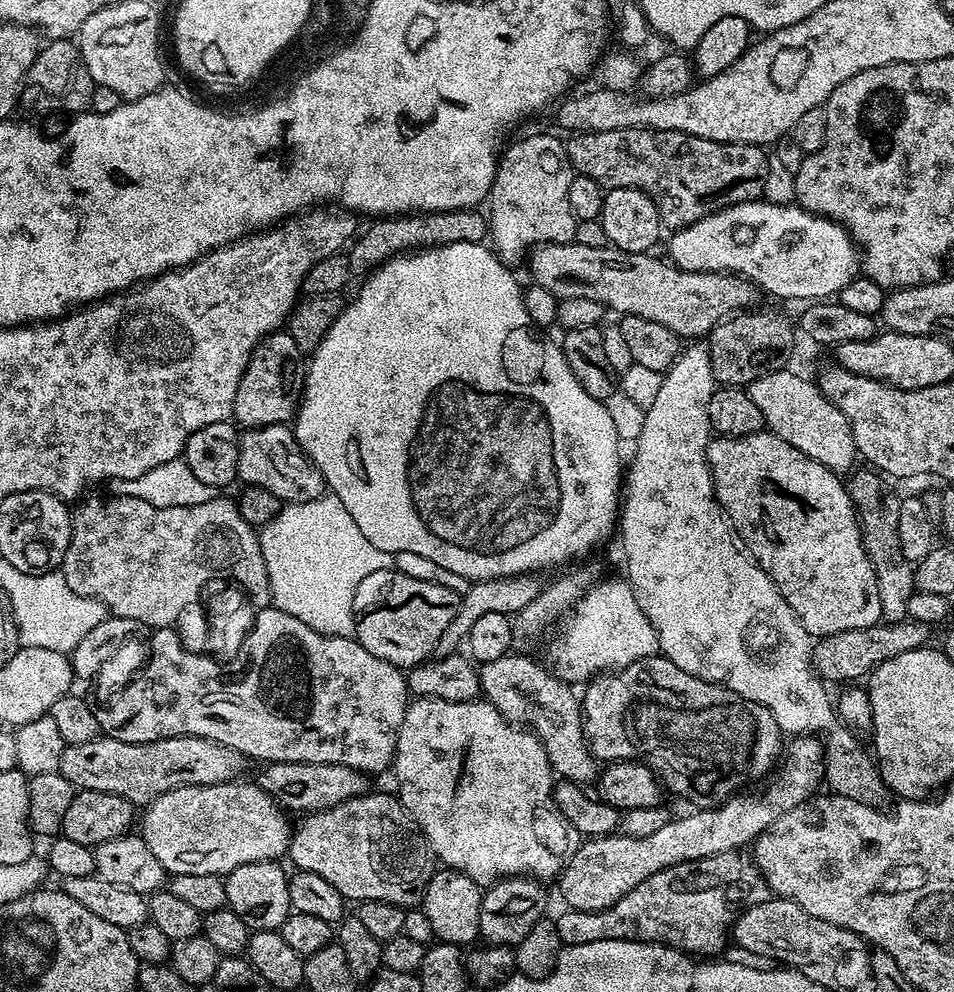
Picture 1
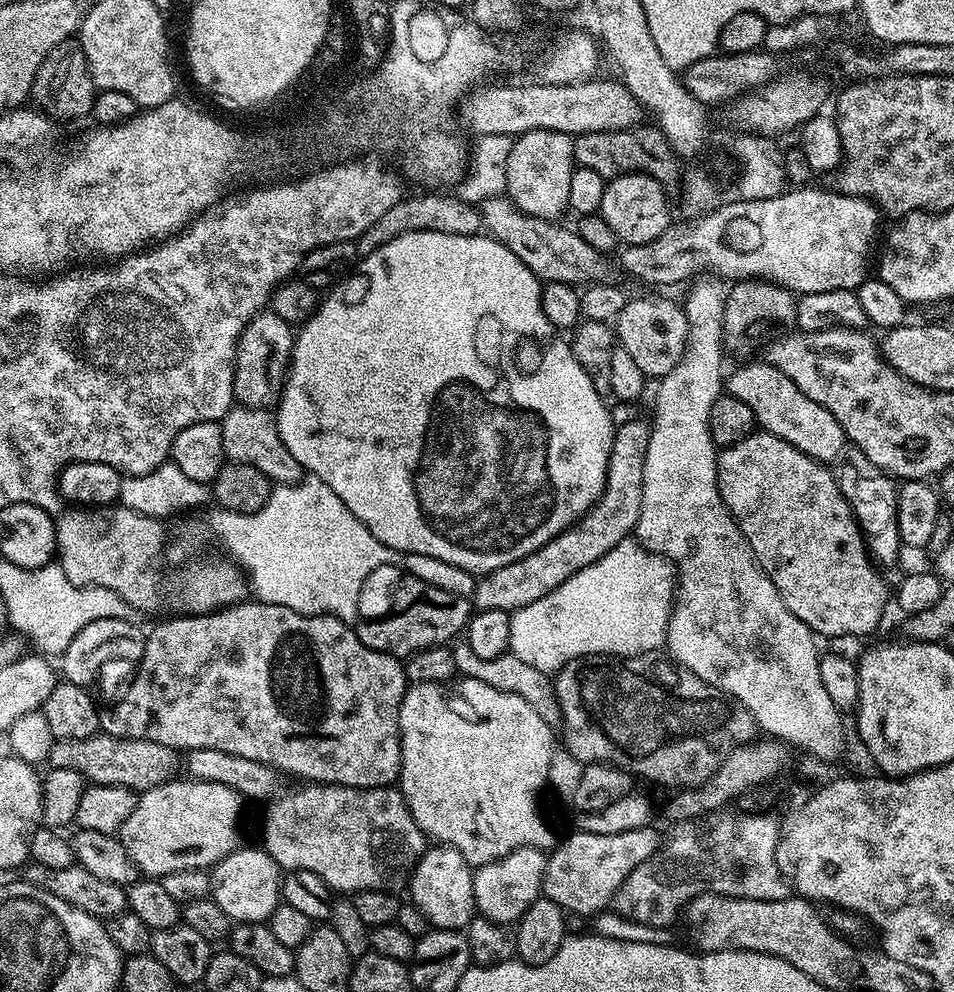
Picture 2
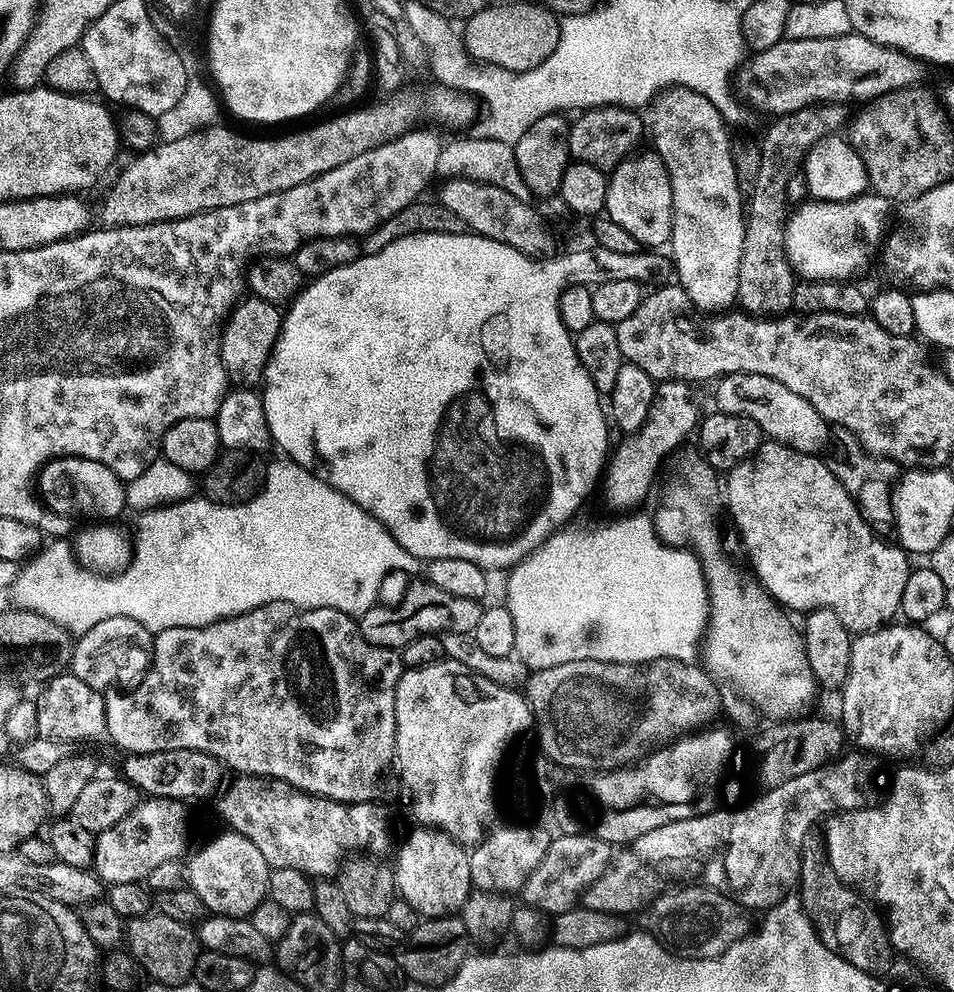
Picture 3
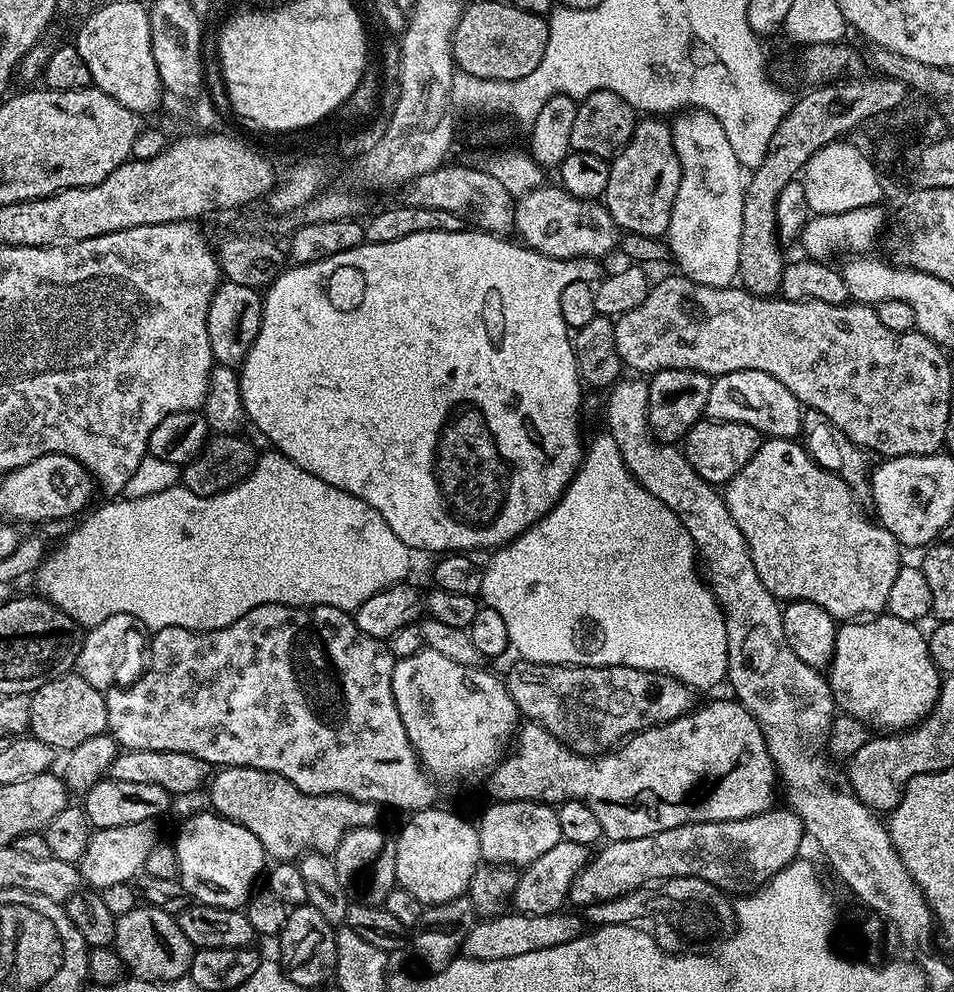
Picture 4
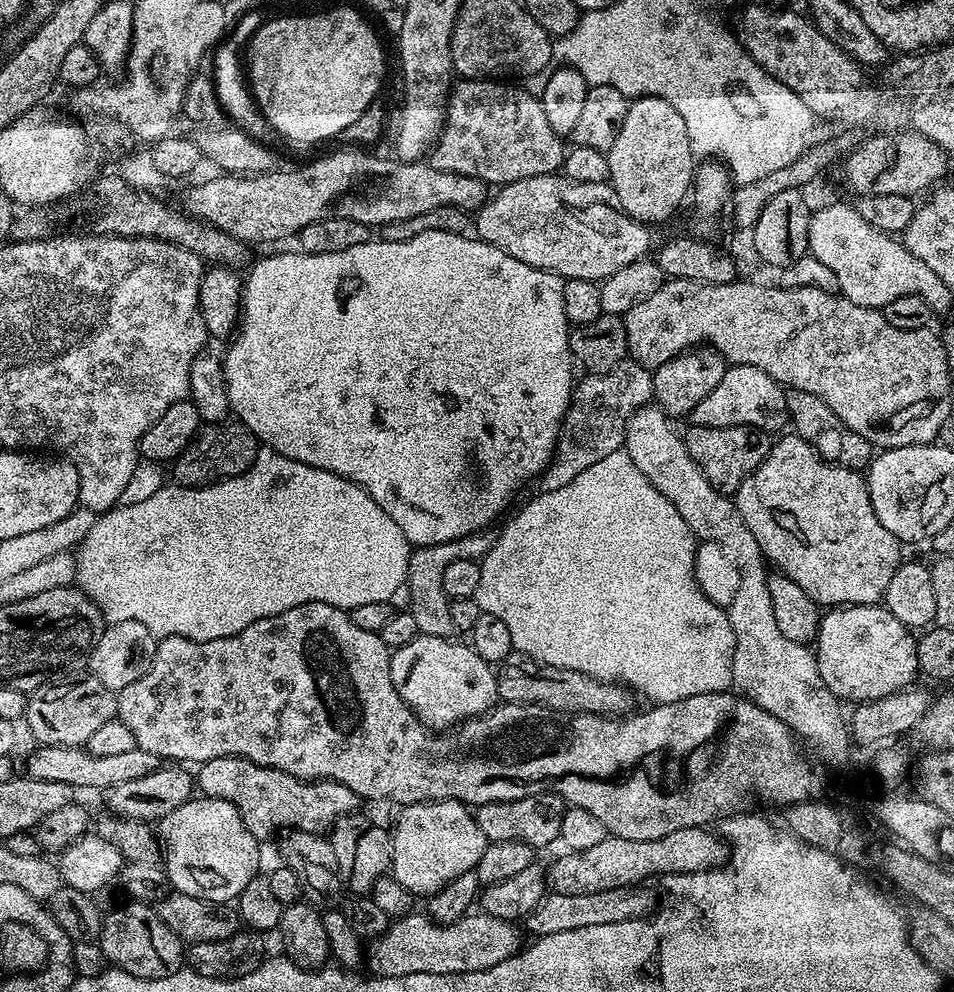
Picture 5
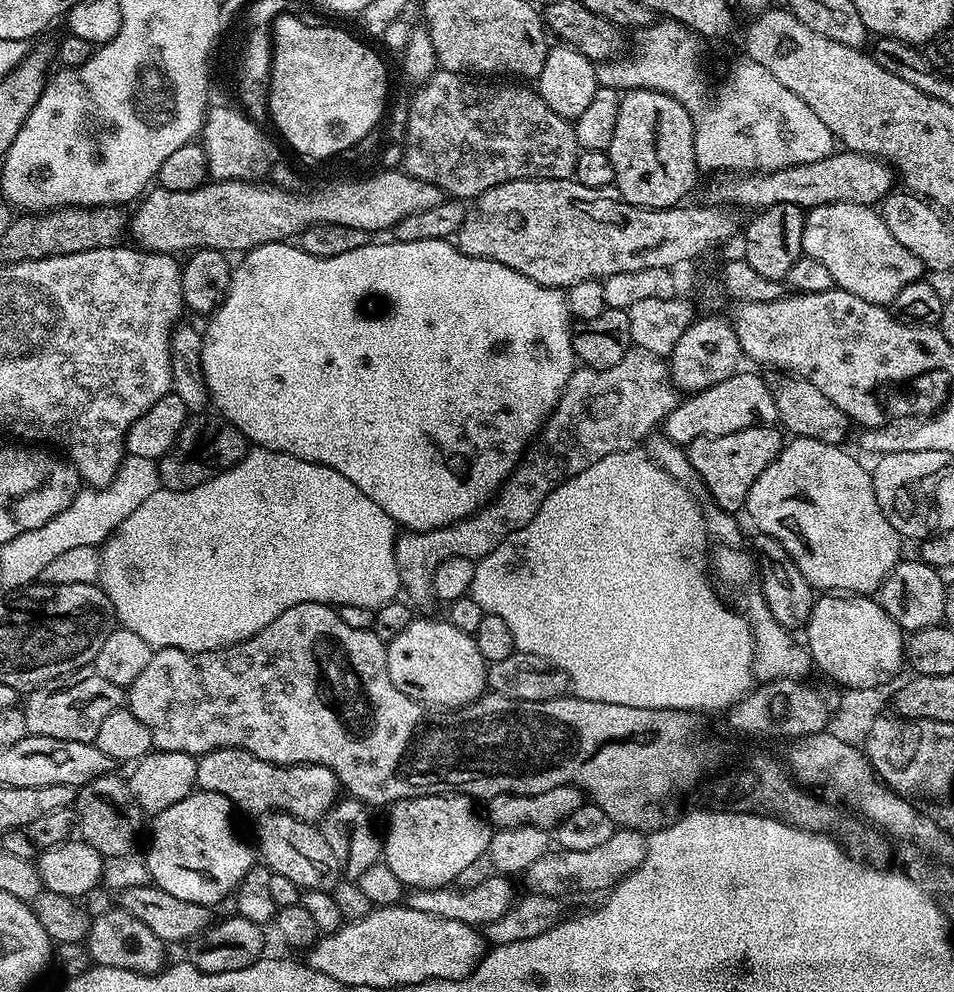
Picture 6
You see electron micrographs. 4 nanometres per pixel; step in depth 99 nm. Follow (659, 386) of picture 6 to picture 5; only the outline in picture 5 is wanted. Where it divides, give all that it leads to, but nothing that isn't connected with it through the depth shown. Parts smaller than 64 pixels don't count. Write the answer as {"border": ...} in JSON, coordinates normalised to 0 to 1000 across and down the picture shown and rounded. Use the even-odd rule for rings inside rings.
{"border":[[[655,361],[644,373],[628,377],[612,377],[603,384],[600,403],[590,423],[587,424],[587,443],[579,466],[568,477],[571,497],[593,490],[593,486],[606,484],[610,474],[631,466],[631,462],[647,459],[654,451],[654,434],[666,415],[684,402],[683,375]],[[504,534],[485,540],[479,544],[473,544],[466,548],[452,548],[445,552],[437,551],[428,561],[428,584],[426,586],[426,598],[428,597],[427,616],[434,619],[434,627],[438,627],[438,635],[441,641],[454,641],[455,643],[475,644],[480,635],[476,631],[474,622],[474,610],[472,602],[465,594],[460,592],[463,583],[463,575],[472,571],[477,565],[506,566],[507,559],[515,553],[518,544],[510,535]]]}

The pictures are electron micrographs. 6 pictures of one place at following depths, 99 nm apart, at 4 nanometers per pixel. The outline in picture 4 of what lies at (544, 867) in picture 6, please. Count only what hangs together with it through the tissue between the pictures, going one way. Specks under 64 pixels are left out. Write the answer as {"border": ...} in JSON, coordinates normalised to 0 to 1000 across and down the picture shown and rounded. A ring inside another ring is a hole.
{"border":[[[811,813],[807,818],[786,825],[774,825],[761,829],[716,831],[706,837],[694,837],[690,841],[681,841],[677,845],[643,847],[634,850],[628,856],[630,859],[626,863],[624,860],[617,866],[616,871],[606,877],[595,898],[595,906],[601,912],[604,910],[608,911],[607,913],[630,911],[639,905],[648,905],[652,901],[662,899],[667,895],[676,894],[684,889],[701,887],[708,883],[736,885],[763,901],[768,901],[767,899],[784,901],[794,893],[805,890],[811,881],[821,877],[822,872],[835,866],[840,842],[841,832],[834,820],[822,813]]]}

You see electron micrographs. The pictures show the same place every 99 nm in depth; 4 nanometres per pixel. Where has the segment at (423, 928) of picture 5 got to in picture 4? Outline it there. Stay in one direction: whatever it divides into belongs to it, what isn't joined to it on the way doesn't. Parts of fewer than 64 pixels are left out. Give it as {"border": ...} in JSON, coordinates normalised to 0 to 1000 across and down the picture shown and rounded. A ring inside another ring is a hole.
{"border":[[[540,917],[523,923],[514,923],[496,931],[486,948],[485,963],[493,968],[521,968],[522,966],[543,966],[543,962],[556,962],[556,958],[568,958],[577,954],[587,954],[606,946],[614,935],[613,928],[596,917],[559,923]]]}

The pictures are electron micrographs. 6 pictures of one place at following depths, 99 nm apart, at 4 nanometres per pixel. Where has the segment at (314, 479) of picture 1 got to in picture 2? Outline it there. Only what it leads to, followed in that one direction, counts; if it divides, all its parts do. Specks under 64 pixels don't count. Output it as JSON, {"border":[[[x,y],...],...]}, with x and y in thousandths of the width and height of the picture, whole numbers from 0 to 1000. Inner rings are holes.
{"border":[[[245,409],[230,424],[233,433],[233,450],[235,459],[240,465],[248,464],[258,470],[266,470],[266,474],[275,474],[286,489],[309,488],[316,483],[314,467],[300,454],[296,442],[291,438],[289,420],[280,411],[258,411]]]}

